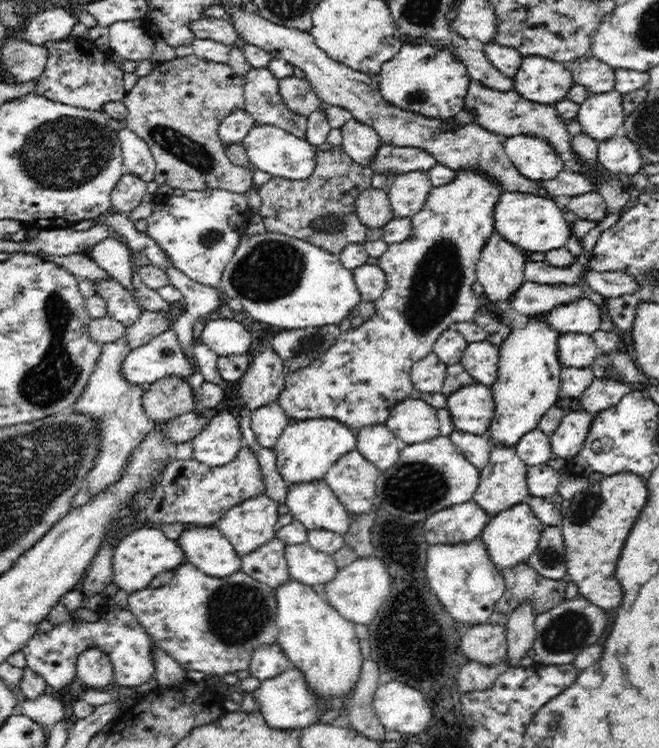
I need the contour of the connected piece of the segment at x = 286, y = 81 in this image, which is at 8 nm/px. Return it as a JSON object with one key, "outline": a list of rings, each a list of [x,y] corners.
{"outline":[[[296,76],[282,78],[279,80],[279,90],[282,102],[294,114],[307,117],[323,106],[322,99],[314,93],[306,78],[300,79]]]}

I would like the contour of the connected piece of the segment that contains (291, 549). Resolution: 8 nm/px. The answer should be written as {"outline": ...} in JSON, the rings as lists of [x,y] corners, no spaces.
{"outline":[[[308,542],[286,544],[285,558],[291,578],[308,586],[330,582],[340,569],[330,554],[314,550]]]}

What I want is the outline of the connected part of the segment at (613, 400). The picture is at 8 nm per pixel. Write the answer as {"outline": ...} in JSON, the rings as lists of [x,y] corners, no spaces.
{"outline":[[[606,376],[604,379],[595,377],[592,384],[583,392],[583,395],[580,398],[582,410],[590,411],[594,414],[606,410],[607,408],[614,406],[617,402],[620,402],[628,392],[635,389],[637,389],[637,387],[633,387],[630,383],[620,381],[618,378],[611,376]]]}

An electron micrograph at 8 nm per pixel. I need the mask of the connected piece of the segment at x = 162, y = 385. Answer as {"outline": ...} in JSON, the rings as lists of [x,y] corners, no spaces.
{"outline":[[[172,374],[151,384],[141,401],[148,418],[156,423],[192,412],[195,399],[188,380]]]}

